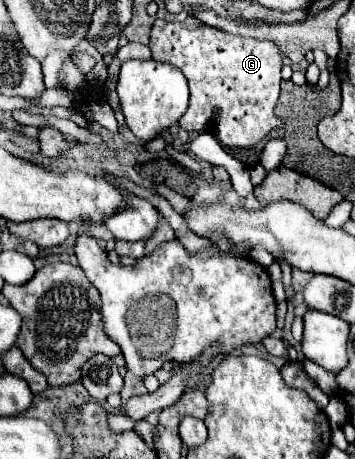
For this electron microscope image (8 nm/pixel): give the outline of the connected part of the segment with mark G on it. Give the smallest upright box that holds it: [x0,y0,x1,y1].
[148,17,284,147]

